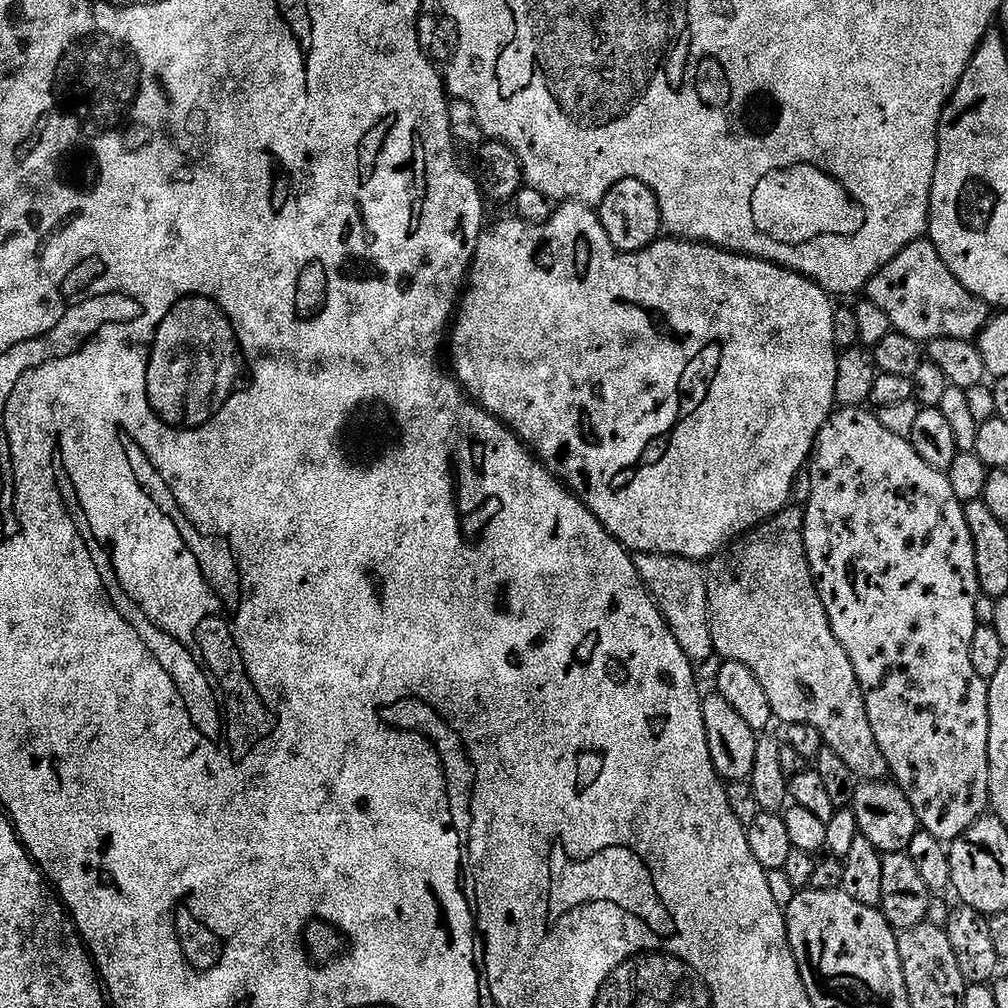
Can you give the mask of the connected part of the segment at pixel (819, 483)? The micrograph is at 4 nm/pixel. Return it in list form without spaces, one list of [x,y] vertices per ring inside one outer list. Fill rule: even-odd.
[[[861,406],[861,407],[858,407],[858,408],[840,408],[840,409],[839,409],[839,410],[836,410],[836,411],[833,411],[833,413],[832,413],[832,415],[831,415],[831,416],[829,416],[829,417],[828,417],[828,422],[827,422],[827,424],[825,424],[825,426],[824,426],[824,429],[823,429],[823,430],[821,430],[821,431],[820,431],[820,433],[819,433],[819,434],[817,434],[817,435],[816,435],[816,446],[815,446],[815,449],[814,449],[814,455],[813,455],[813,456],[812,456],[812,457],[811,457],[811,460],[810,460],[810,472],[811,472],[811,468],[812,468],[812,493],[810,493],[810,494],[809,494],[809,496],[808,496],[808,508],[807,508],[807,507],[806,507],[806,511],[805,511],[805,512],[804,512],[804,545],[805,545],[805,546],[806,546],[806,554],[807,554],[807,555],[808,555],[808,565],[809,565],[809,566],[811,566],[811,567],[812,567],[812,576],[813,576],[813,577],[814,577],[814,579],[815,579],[815,580],[816,580],[816,589],[817,589],[817,590],[818,590],[818,594],[819,594],[819,595],[820,595],[820,597],[821,597],[821,598],[822,598],[822,606],[826,606],[826,614],[828,614],[828,615],[829,615],[829,622],[830,622],[830,626],[831,626],[831,627],[832,627],[832,628],[833,628],[833,632],[834,632],[834,634],[835,634],[835,635],[836,635],[836,636],[837,636],[837,638],[838,638],[838,640],[839,640],[839,641],[840,641],[840,642],[841,642],[841,644],[842,644],[842,648],[843,648],[843,649],[844,649],[844,650],[846,650],[846,653],[847,653],[847,654],[848,654],[848,655],[849,655],[849,656],[850,656],[850,663],[851,663],[851,665],[852,665],[852,666],[854,666],[854,673],[855,673],[855,674],[857,674],[857,680],[858,680],[858,682],[859,682],[859,683],[860,683],[860,684],[861,684],[861,690],[862,690],[862,694],[863,694],[863,695],[864,695],[864,696],[865,696],[865,704],[866,704],[866,713],[868,713],[868,714],[869,714],[869,720],[870,720],[870,726],[872,726],[872,727],[873,727],[873,732],[874,732],[874,736],[875,736],[875,738],[876,738],[876,739],[877,739],[877,742],[878,742],[878,746],[880,746],[880,747],[881,747],[881,750],[882,750],[882,754],[884,754],[884,755],[885,755],[885,758],[886,758],[886,762],[887,762],[887,763],[888,763],[888,770],[889,770],[889,773],[890,773],[890,774],[891,774],[891,777],[892,777],[892,778],[893,778],[893,781],[894,781],[894,782],[895,782],[895,784],[896,784],[896,786],[897,786],[897,787],[898,787],[898,788],[900,788],[900,789],[901,789],[901,790],[902,790],[902,791],[903,791],[903,793],[904,793],[904,794],[906,794],[906,798],[907,798],[907,800],[908,800],[908,801],[909,801],[909,802],[910,802],[910,804],[911,804],[911,806],[912,806],[912,807],[914,807],[914,810],[915,810],[915,814],[916,814],[916,819],[917,819],[917,823],[918,823],[918,824],[919,824],[919,825],[920,825],[920,826],[921,826],[921,829],[922,829],[922,830],[923,830],[923,831],[924,831],[924,832],[925,832],[925,833],[928,833],[928,834],[930,834],[930,835],[931,835],[931,836],[932,836],[932,837],[934,837],[934,839],[938,839],[938,840],[939,840],[939,841],[940,841],[940,842],[941,842],[941,843],[943,843],[943,844],[950,844],[950,843],[952,843],[952,841],[954,841],[954,840],[957,840],[957,839],[959,839],[959,837],[961,837],[961,835],[963,835],[963,833],[965,833],[965,831],[967,831],[967,829],[969,829],[969,827],[971,827],[971,825],[973,825],[973,824],[975,824],[975,823],[977,823],[977,822],[978,822],[978,821],[979,821],[979,820],[980,820],[980,819],[981,819],[981,818],[982,818],[982,817],[983,817],[983,816],[981,816],[981,815],[982,815],[982,814],[983,814],[983,813],[984,813],[984,812],[986,812],[986,813],[987,813],[987,810],[988,810],[988,809],[989,809],[989,806],[990,806],[990,803],[991,803],[991,800],[990,800],[990,798],[989,798],[989,734],[990,734],[990,718],[989,718],[989,717],[988,717],[988,693],[989,693],[989,692],[988,692],[988,686],[987,686],[987,683],[986,683],[986,681],[985,681],[985,680],[983,680],[983,679],[982,679],[982,678],[980,678],[980,677],[979,677],[979,676],[978,676],[978,673],[977,673],[977,671],[975,671],[975,670],[974,670],[974,667],[973,667],[973,663],[972,663],[972,662],[971,662],[971,643],[972,643],[972,641],[974,641],[974,636],[975,636],[975,632],[976,632],[976,629],[977,629],[977,627],[978,627],[978,620],[976,620],[976,599],[978,599],[978,598],[979,598],[979,599],[981,599],[981,596],[982,596],[982,593],[981,593],[981,591],[980,591],[980,583],[979,583],[979,582],[978,582],[978,574],[977,574],[977,573],[976,573],[976,567],[975,567],[975,566],[974,566],[974,542],[973,542],[973,541],[972,541],[972,539],[971,539],[971,538],[970,538],[970,530],[969,530],[969,529],[968,529],[968,527],[967,527],[967,526],[966,526],[966,518],[965,518],[965,517],[964,517],[964,510],[965,510],[965,505],[963,505],[963,504],[961,504],[961,503],[960,503],[960,499],[959,499],[959,498],[957,498],[957,497],[956,497],[956,495],[955,495],[955,494],[954,494],[954,490],[950,490],[950,482],[949,482],[949,481],[948,481],[948,477],[947,477],[947,475],[945,475],[945,473],[943,473],[943,472],[939,472],[939,471],[938,471],[938,470],[934,470],[934,466],[930,466],[930,465],[929,465],[929,464],[927,464],[927,463],[926,463],[926,461],[924,461],[924,460],[923,460],[923,459],[922,459],[922,458],[921,458],[921,457],[920,457],[920,455],[919,455],[919,454],[918,454],[918,453],[917,453],[917,452],[915,452],[915,451],[914,451],[914,450],[913,450],[913,449],[912,449],[912,446],[911,446],[911,443],[909,443],[909,441],[908,441],[908,440],[907,440],[907,439],[905,439],[905,437],[904,437],[904,440],[903,440],[903,438],[902,438],[902,437],[900,437],[900,436],[899,436],[899,434],[898,434],[898,433],[896,433],[896,432],[891,432],[891,430],[890,430],[890,429],[888,429],[888,428],[887,428],[887,426],[886,426],[886,425],[884,425],[884,424],[883,424],[883,422],[882,422],[882,421],[880,421],[880,420],[879,420],[879,418],[878,418],[878,417],[876,417],[876,416],[875,416],[875,414],[876,414],[876,415],[877,415],[877,413],[876,413],[876,412],[875,412],[875,411],[872,411],[872,412],[873,412],[873,413],[872,413],[872,412],[867,412],[867,411],[868,411],[868,410],[869,410],[869,409],[868,409],[868,408],[867,408],[867,407],[864,407],[864,406]]]

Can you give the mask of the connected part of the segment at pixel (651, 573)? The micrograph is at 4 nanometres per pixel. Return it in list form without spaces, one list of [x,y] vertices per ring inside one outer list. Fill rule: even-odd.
[[[653,552],[635,553],[632,561],[642,582],[648,587],[648,593],[652,595],[665,622],[670,626],[674,638],[678,638],[678,646],[682,646],[686,658],[696,666],[713,659],[716,647],[712,637],[712,615],[705,569],[695,560]]]

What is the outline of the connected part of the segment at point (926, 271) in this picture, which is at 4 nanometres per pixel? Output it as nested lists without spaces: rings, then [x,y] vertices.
[[[928,238],[906,246],[885,268],[878,270],[868,283],[866,296],[886,314],[897,333],[919,342],[938,338],[975,341],[990,319],[989,305],[960,285]]]

